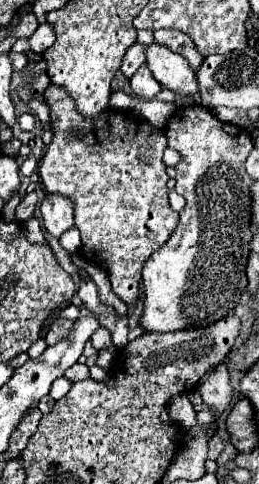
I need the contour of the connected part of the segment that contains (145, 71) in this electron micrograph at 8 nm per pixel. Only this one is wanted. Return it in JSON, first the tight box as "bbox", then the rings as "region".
{"bbox":[130,65,162,101],"region":[[[142,65],[136,71],[136,75],[130,77],[130,87],[132,87],[134,97],[138,97],[142,101],[154,99],[162,91],[162,85],[152,77],[152,73],[150,73],[150,69],[146,65]]]}

